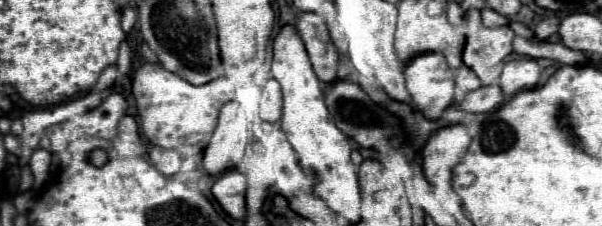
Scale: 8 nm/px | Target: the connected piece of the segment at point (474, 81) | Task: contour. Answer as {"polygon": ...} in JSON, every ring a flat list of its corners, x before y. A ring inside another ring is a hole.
{"polygon":[[462,66,462,68,456,70,454,82,456,82,456,102,460,102,468,92,472,92,472,90,476,90,476,88,482,86,480,80,478,80,478,76,470,68,466,68,466,66]]}

